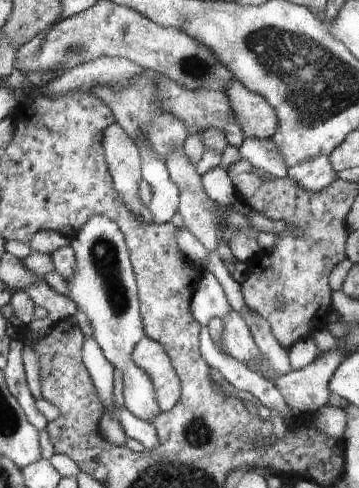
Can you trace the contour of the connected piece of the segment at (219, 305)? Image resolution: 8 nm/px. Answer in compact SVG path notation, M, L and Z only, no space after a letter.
M203 271L201 274L201 280L191 299L190 309L192 317L200 326L207 326L215 317L221 320L232 311L223 289L208 271Z

